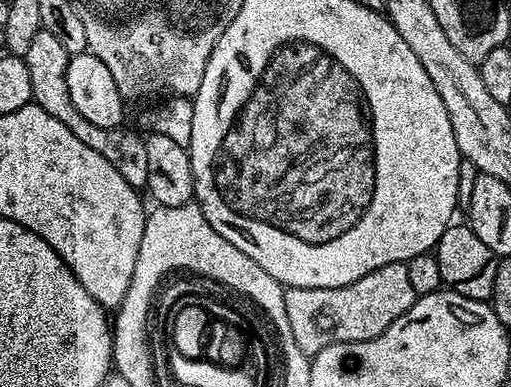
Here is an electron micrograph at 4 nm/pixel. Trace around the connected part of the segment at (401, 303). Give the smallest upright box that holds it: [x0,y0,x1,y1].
[283,262,416,356]

